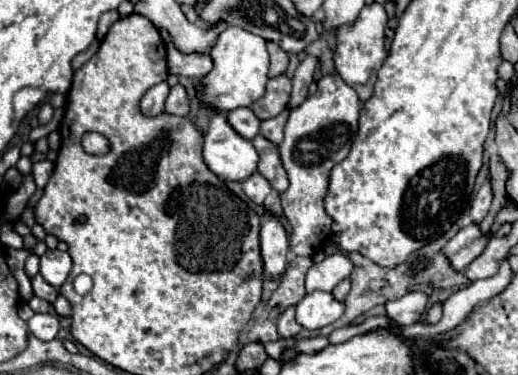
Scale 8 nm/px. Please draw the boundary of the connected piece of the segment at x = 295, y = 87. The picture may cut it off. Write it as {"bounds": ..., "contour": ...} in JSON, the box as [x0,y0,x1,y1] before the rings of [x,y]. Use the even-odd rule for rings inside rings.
{"bounds":[288,56,318,108],"contour":[[[306,56],[306,60],[300,62],[294,78],[292,78],[292,94],[290,94],[290,100],[288,100],[288,108],[296,108],[300,106],[306,96],[308,96],[308,86],[312,82],[312,76],[314,76],[314,68],[316,68],[318,60],[314,56]]]}

